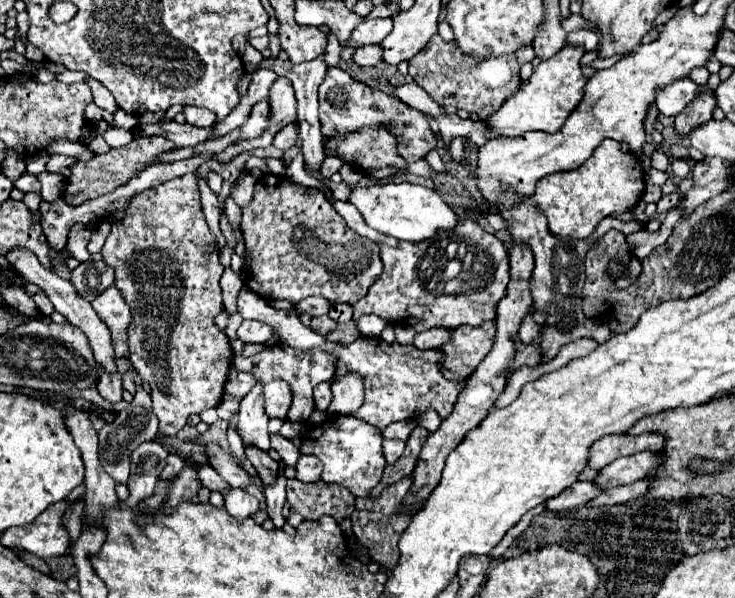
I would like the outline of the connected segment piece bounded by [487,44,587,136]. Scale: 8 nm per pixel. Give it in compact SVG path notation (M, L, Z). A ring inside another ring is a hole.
M567 44L561 48L561 52L557 52L557 56L541 62L537 68L533 68L533 76L521 84L521 92L517 92L513 100L507 100L505 106L499 108L487 122L497 128L501 136L519 136L529 130L557 132L583 98L583 88L587 84L579 64L583 54L583 46Z

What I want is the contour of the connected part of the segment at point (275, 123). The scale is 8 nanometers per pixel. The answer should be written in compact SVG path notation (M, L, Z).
M277 78L275 84L271 86L271 94L269 94L269 102L271 102L271 122L269 128L265 130L265 136L257 138L257 140L249 140L249 144L237 144L237 148L229 148L229 152L221 152L219 160L221 162L229 162L235 154L243 152L243 150L251 150L251 148L267 148L271 146L275 134L285 128L287 124L297 120L297 98L295 98L295 90L289 78Z

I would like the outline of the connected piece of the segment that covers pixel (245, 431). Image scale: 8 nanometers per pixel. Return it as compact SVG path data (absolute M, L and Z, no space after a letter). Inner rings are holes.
M257 382L243 396L239 406L239 424L235 430L239 432L243 442L269 450L269 432L267 432L269 418L265 416L263 404L261 404L261 392L263 392L263 382Z

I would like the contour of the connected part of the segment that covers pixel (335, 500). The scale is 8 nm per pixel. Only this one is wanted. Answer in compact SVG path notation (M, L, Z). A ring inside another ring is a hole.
M297 478L287 482L287 502L291 508L307 520L331 516L335 522L343 522L355 510L355 496L339 484L327 484L323 480L315 484L301 482Z

